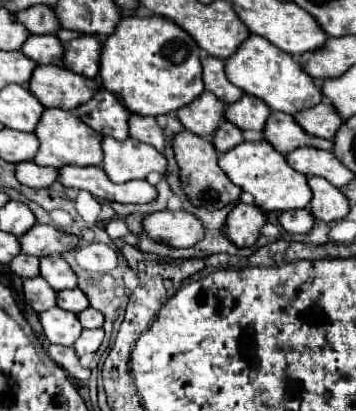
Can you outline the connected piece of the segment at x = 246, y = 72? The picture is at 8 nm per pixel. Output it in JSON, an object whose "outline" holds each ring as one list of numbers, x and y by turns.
{"outline":[[250,35,250,39,244,41,242,47,226,61,226,75,236,87,244,89,248,95,266,101,272,111,296,115,322,101,320,87,308,73,302,73,298,61,292,55,282,53,278,47,274,47,270,41,258,35]]}

